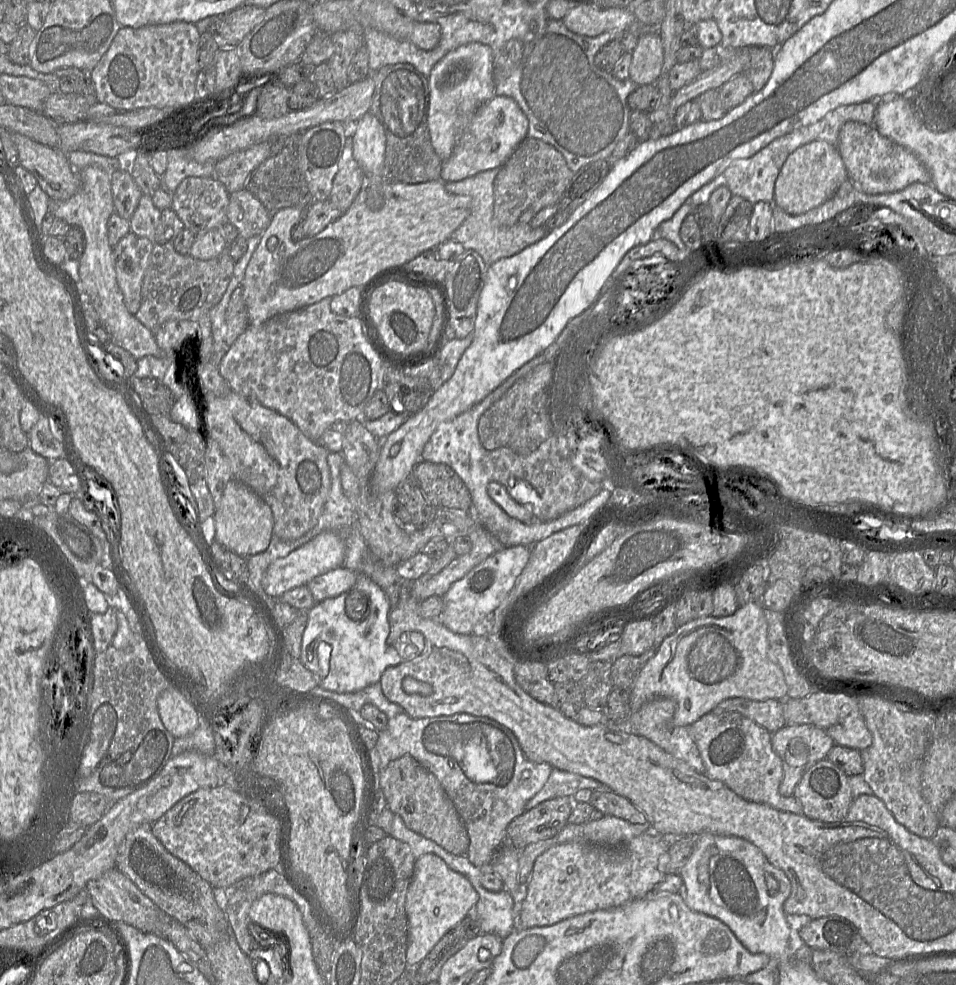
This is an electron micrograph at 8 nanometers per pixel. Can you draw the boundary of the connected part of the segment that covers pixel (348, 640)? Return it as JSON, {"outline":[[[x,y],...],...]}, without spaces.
{"outline":[[[360,572],[348,591],[315,603],[308,611],[300,661],[311,671],[317,686],[337,693],[356,692],[379,682],[388,666],[404,661],[399,651],[387,644],[389,612],[390,604],[384,590]]]}

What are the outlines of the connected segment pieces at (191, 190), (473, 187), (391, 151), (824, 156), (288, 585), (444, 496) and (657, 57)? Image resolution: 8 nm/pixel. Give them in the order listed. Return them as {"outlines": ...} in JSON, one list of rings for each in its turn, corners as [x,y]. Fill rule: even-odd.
{"outlines":[[[[215,177],[185,178],[172,193],[171,209],[175,211],[184,227],[195,235],[220,227],[227,220],[229,193]]],[[[496,167],[460,181],[445,184],[447,192],[455,195],[469,196],[471,198],[469,215],[453,232],[450,239],[461,243],[465,250],[476,251],[487,265],[502,258],[514,256],[549,235],[545,226],[533,228],[529,223],[503,226],[495,220],[493,186],[499,171],[500,167]]],[[[406,63],[384,66],[371,76],[375,89],[369,112],[380,121],[386,135],[383,181],[419,184],[439,180],[443,161],[433,148],[427,125],[428,79]]],[[[812,141],[793,151],[784,162],[775,183],[775,204],[791,215],[801,215],[821,205],[848,179],[836,145]]],[[[322,532],[287,556],[273,561],[263,577],[262,588],[268,596],[278,600],[286,591],[305,586],[313,578],[342,566],[344,557],[345,542],[343,537],[337,532]]],[[[421,461],[413,476],[432,506],[469,511],[472,498],[464,481],[448,465]]],[[[658,32],[642,34],[632,52],[629,78],[637,85],[655,84],[664,63],[663,42]]]]}

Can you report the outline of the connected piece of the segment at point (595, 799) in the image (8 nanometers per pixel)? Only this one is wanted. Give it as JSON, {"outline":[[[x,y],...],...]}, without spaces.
{"outline":[[[593,791],[589,803],[603,813],[632,824],[647,824],[646,816],[627,798],[613,791]]]}

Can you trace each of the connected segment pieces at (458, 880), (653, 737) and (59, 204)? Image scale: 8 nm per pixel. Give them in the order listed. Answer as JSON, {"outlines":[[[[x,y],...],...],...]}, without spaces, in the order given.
{"outlines":[[[[427,853],[416,859],[414,873],[407,893],[405,909],[408,918],[408,946],[406,951],[406,969],[417,968],[436,943],[453,927],[470,915],[479,900],[479,894],[471,882],[461,873],[452,870],[443,859],[433,853]]],[[[668,697],[655,698],[645,703],[638,711],[631,714],[625,723],[611,723],[627,733],[642,736],[675,758],[684,761],[699,773],[704,773],[704,765],[698,748],[689,734],[689,727],[673,726],[671,721],[675,714],[677,703]]],[[[88,166],[77,171],[81,180],[81,186],[78,192],[67,200],[57,201],[49,200],[48,211],[55,218],[66,221],[69,226],[77,226],[82,229],[85,236],[85,247],[79,258],[79,277],[82,282],[83,291],[88,295],[93,305],[98,320],[109,334],[110,340],[120,347],[127,350],[136,360],[146,356],[166,357],[172,353],[165,353],[156,343],[154,333],[147,329],[136,317],[131,314],[124,303],[123,294],[119,288],[116,271],[113,262],[113,247],[109,244],[107,223],[110,215],[115,212],[112,190],[110,184],[110,174],[105,170]]]]}

